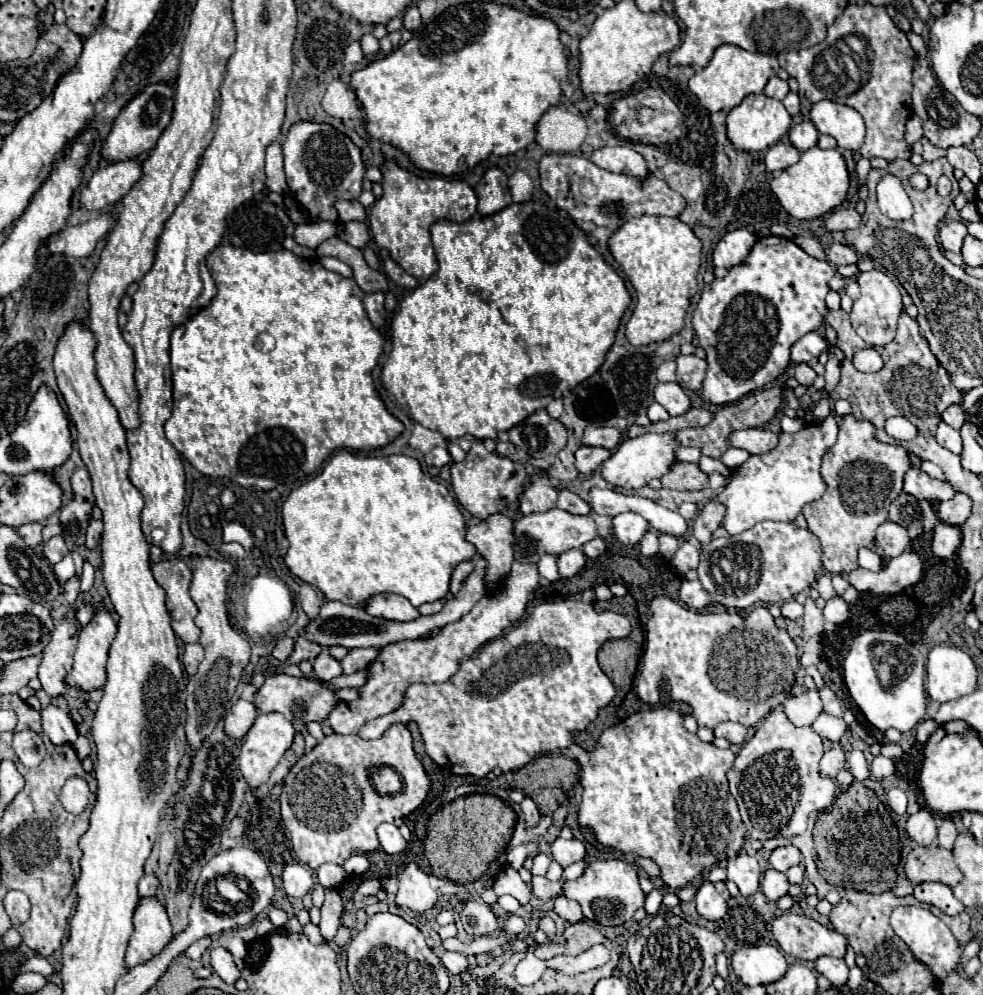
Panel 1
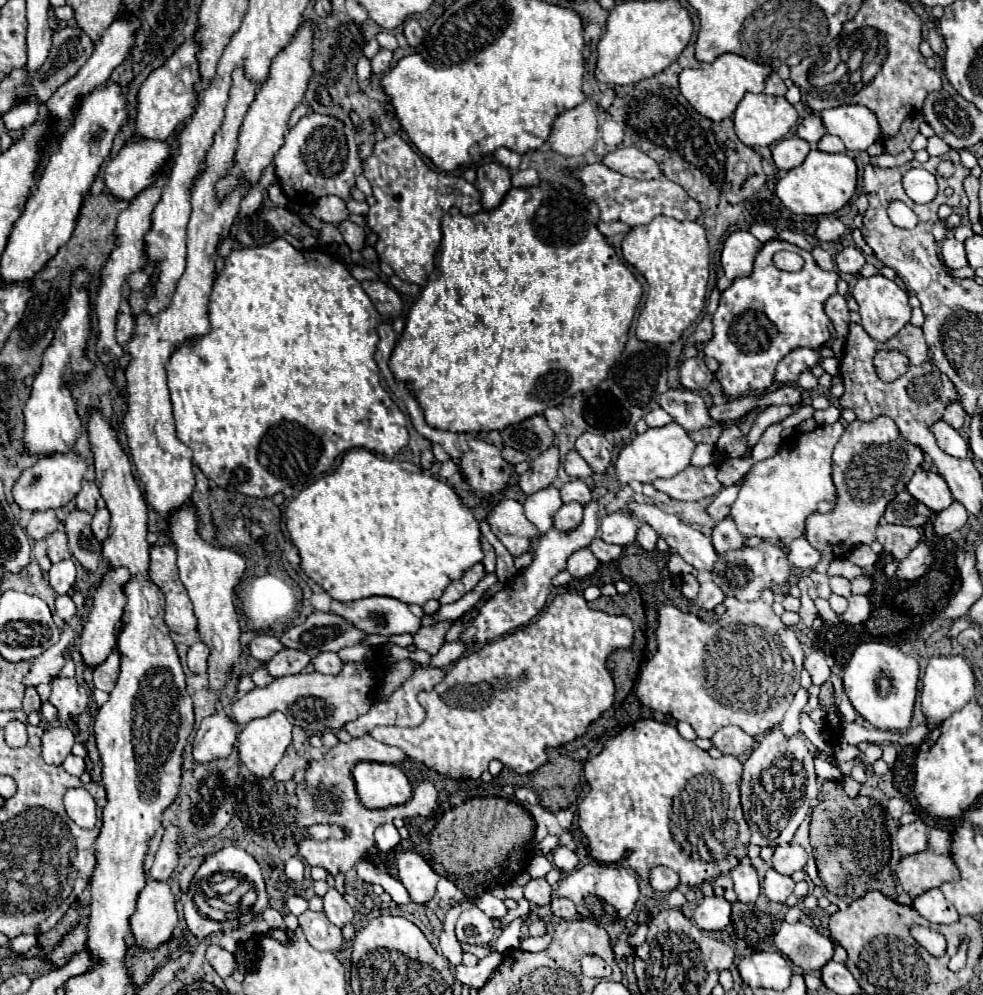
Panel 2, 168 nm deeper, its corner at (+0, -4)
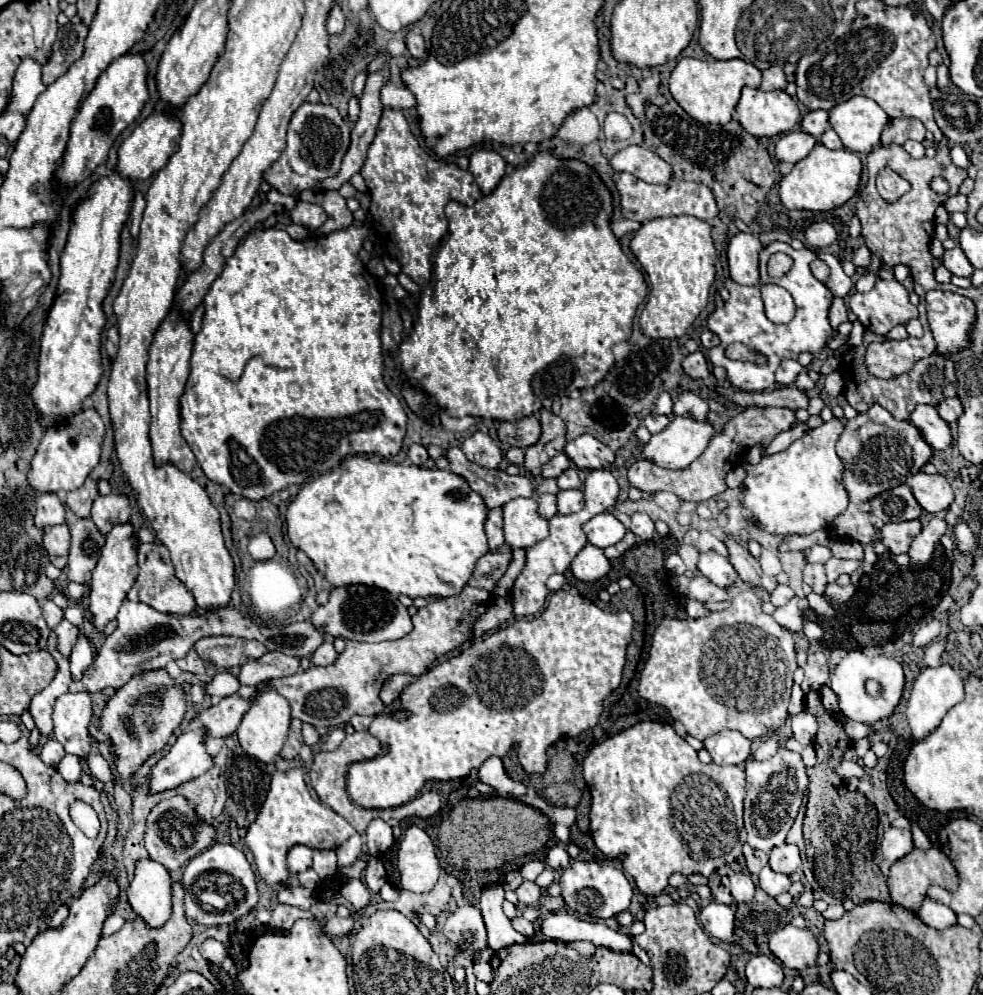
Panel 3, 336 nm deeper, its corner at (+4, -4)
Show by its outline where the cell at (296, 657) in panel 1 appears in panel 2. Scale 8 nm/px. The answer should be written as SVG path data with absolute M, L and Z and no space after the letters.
M281 649L271 661L263 663L263 667L267 669L267 673L271 677L283 677L283 675L297 675L297 673L301 673L307 667L309 661L311 661L311 657L305 655L303 651Z

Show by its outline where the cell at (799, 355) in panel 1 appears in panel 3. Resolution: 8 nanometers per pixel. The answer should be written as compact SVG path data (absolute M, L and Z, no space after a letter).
M785 359L781 361L781 365L777 367L775 371L775 377L777 377L777 383L779 385L793 385L797 375L803 371L803 367L799 365L799 361L795 359Z

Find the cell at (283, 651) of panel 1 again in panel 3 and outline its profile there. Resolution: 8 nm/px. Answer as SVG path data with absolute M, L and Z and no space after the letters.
M203 637L195 643L195 651L203 661L209 661L217 667L241 667L247 661L259 659L267 653L267 647L253 639L241 639L241 637Z

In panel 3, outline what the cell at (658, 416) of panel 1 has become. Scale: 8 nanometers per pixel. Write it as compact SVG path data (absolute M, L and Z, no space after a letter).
M649 413L649 415L643 419L643 425L649 429L649 433L659 433L661 429L665 429L665 427L669 425L669 417L667 417L667 415Z

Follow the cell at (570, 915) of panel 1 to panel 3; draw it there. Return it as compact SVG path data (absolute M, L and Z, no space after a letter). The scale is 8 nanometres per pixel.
M561 895L559 897L545 897L543 907L551 913L561 913L561 911L565 911L565 901L563 901Z

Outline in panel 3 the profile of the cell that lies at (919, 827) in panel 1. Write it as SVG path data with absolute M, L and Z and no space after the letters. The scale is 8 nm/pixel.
M889 827L883 835L883 843L881 843L881 849L883 849L883 855L889 863L895 863L897 859L905 857L907 853L913 851L913 837L911 837L911 831L909 829L895 829L895 827Z

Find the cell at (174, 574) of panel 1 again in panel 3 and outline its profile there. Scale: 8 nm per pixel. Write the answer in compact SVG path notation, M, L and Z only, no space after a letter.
M153 541L147 545L139 545L137 547L137 565L139 565L139 575L137 575L135 585L127 593L129 601L141 601L141 603L153 607L155 611L165 613L165 615L187 617L195 611L195 601L193 601L191 593L187 593L185 585L175 577L173 565L169 559L169 551L163 543Z

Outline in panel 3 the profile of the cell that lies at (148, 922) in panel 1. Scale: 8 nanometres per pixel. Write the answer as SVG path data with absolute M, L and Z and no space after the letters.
M143 859L137 863L127 897L131 909L153 929L163 927L171 917L171 877L163 865Z

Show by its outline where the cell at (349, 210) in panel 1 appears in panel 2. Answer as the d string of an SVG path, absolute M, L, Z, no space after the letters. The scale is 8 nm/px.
M321 197L313 207L311 207L311 213L315 215L315 217L319 217L321 221L325 221L325 223L333 223L333 225L337 225L337 223L341 223L343 219L347 219L349 217L349 211L347 211L347 207L345 207L345 201L343 199L339 199L339 197Z

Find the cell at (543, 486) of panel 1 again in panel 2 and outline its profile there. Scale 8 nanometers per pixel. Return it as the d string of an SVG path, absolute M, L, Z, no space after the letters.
M551 445L551 449L543 451L539 457L529 461L529 469L519 477L519 485L525 495L541 491L553 483L559 469L559 449Z

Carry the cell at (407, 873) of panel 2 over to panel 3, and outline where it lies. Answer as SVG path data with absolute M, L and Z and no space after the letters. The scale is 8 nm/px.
M411 825L399 841L397 869L401 875L401 887L415 893L427 893L439 879L441 867L435 857L435 847L429 835Z

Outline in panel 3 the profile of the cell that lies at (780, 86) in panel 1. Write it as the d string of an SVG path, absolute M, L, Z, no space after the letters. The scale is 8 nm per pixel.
M773 65L771 69L763 71L763 83L761 83L763 91L775 91L775 89L785 89L785 87L787 87L785 73L779 65Z

